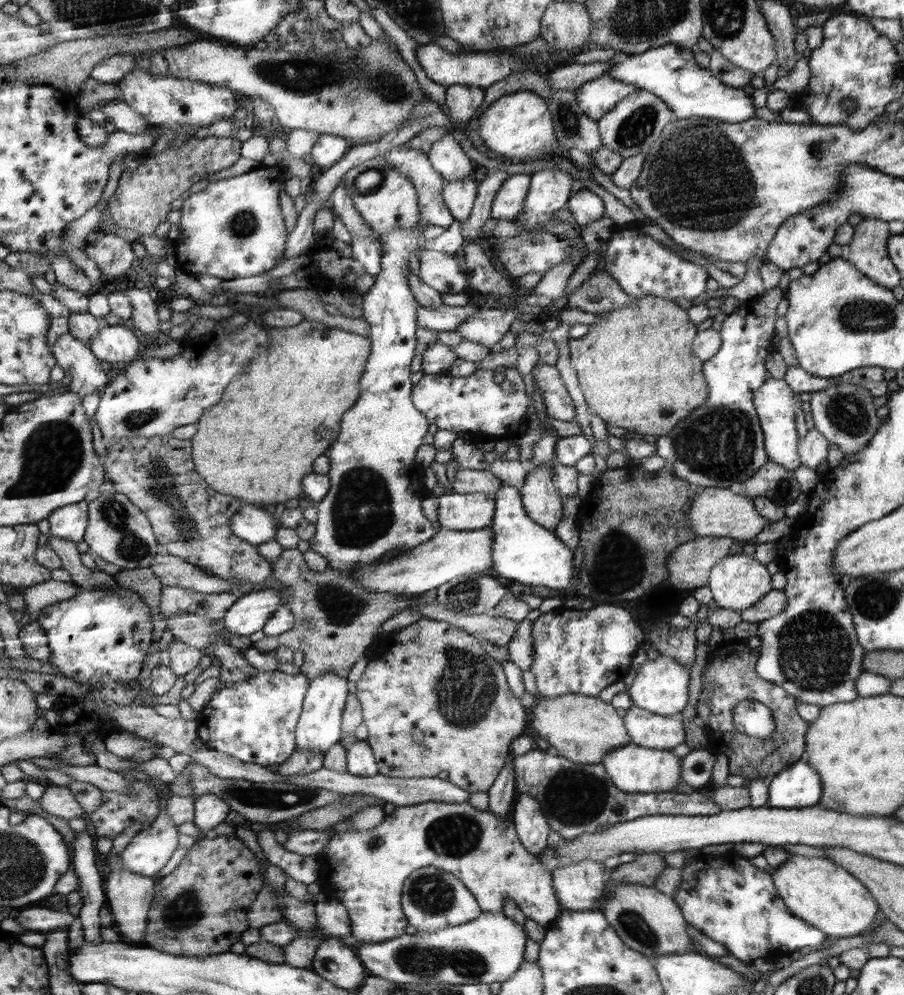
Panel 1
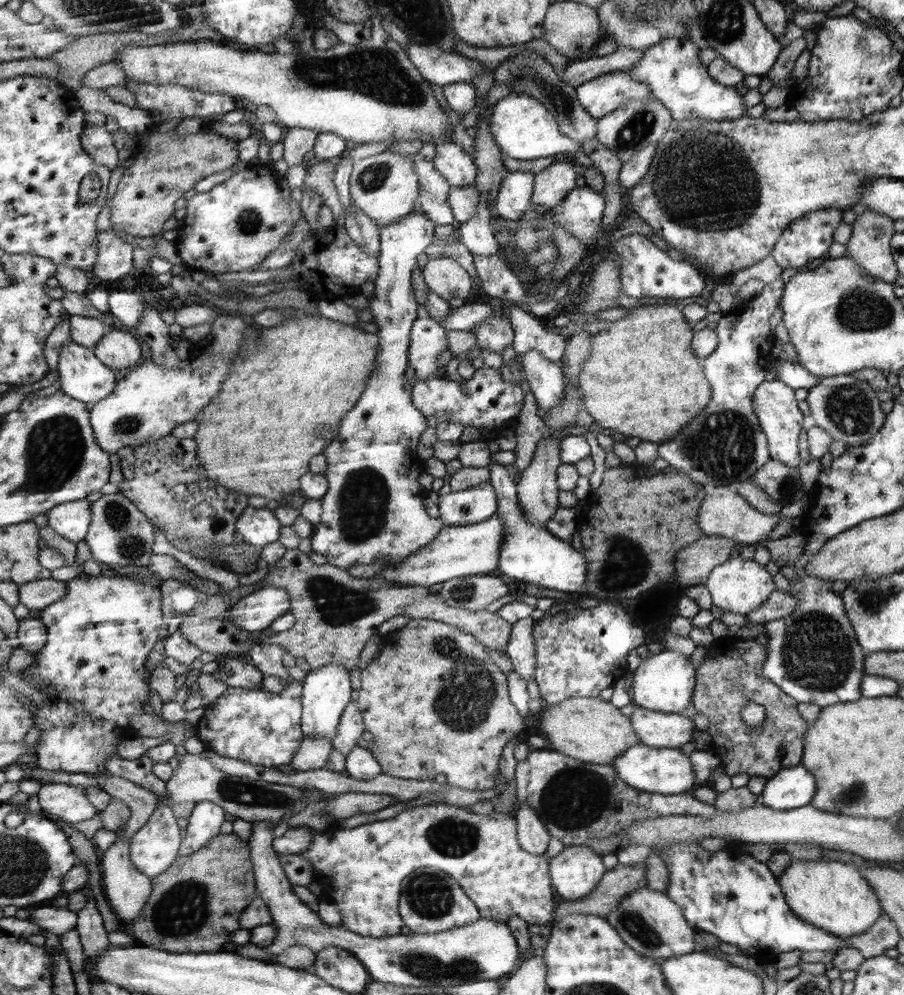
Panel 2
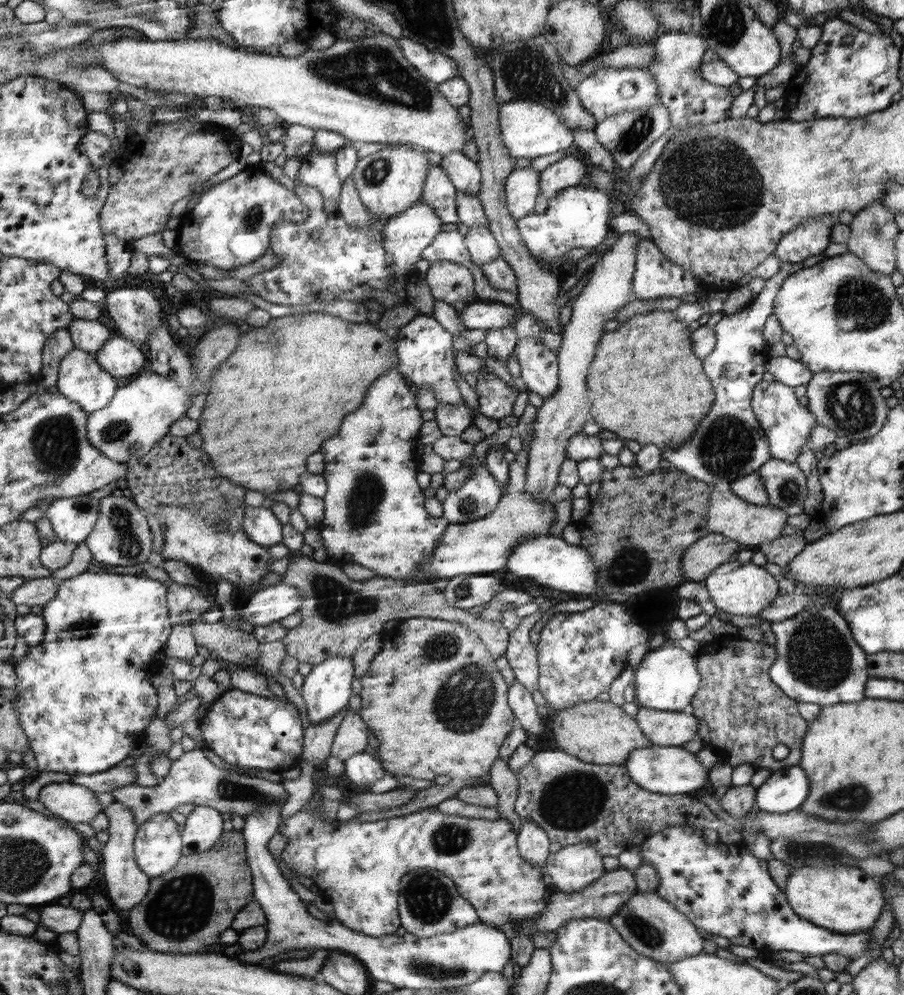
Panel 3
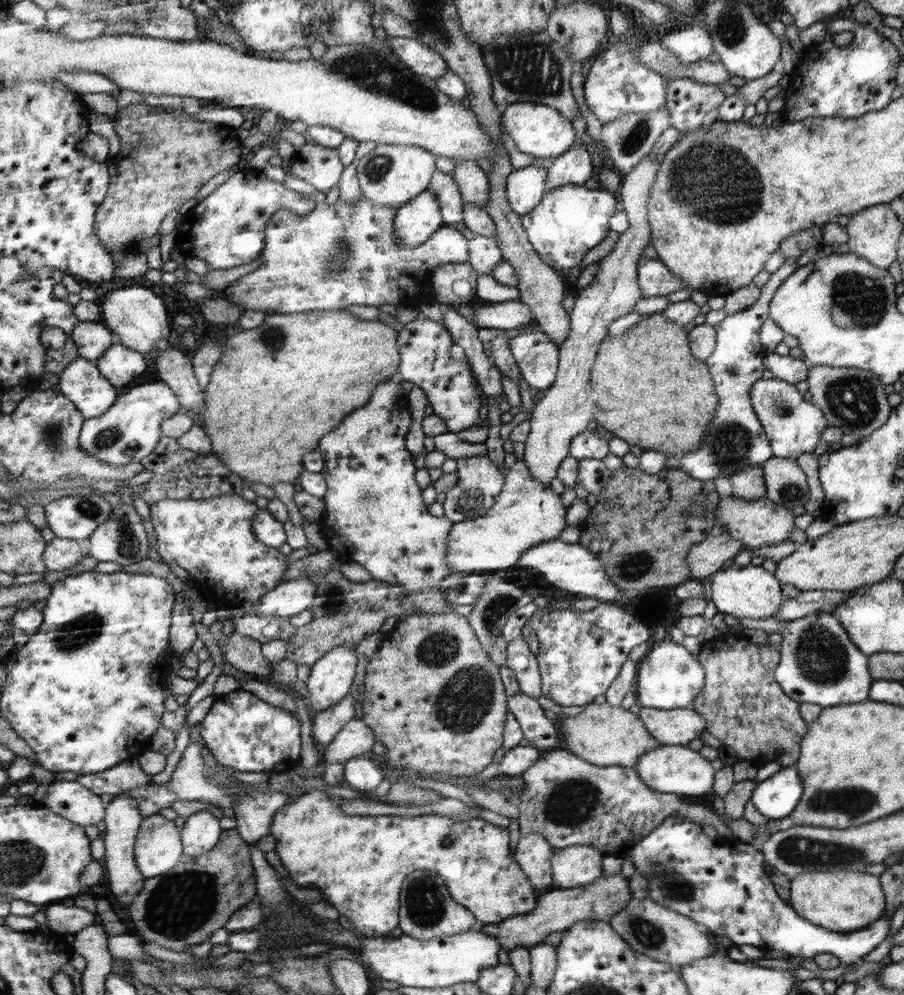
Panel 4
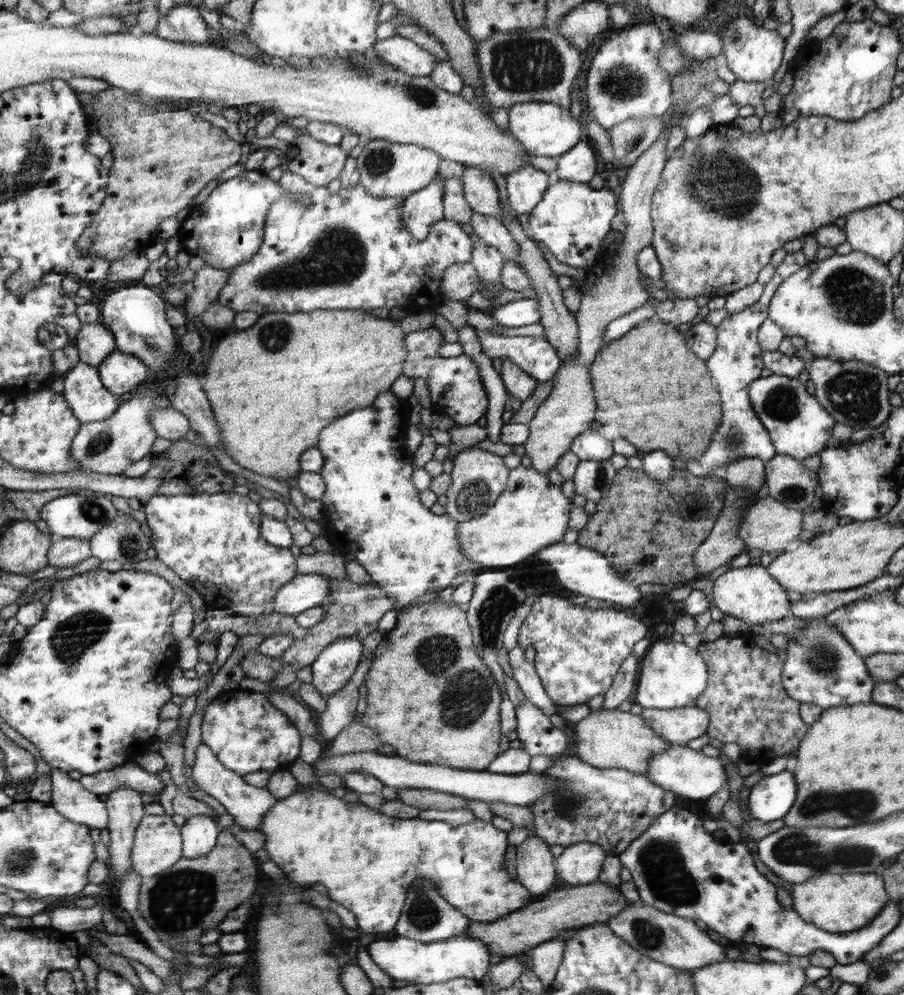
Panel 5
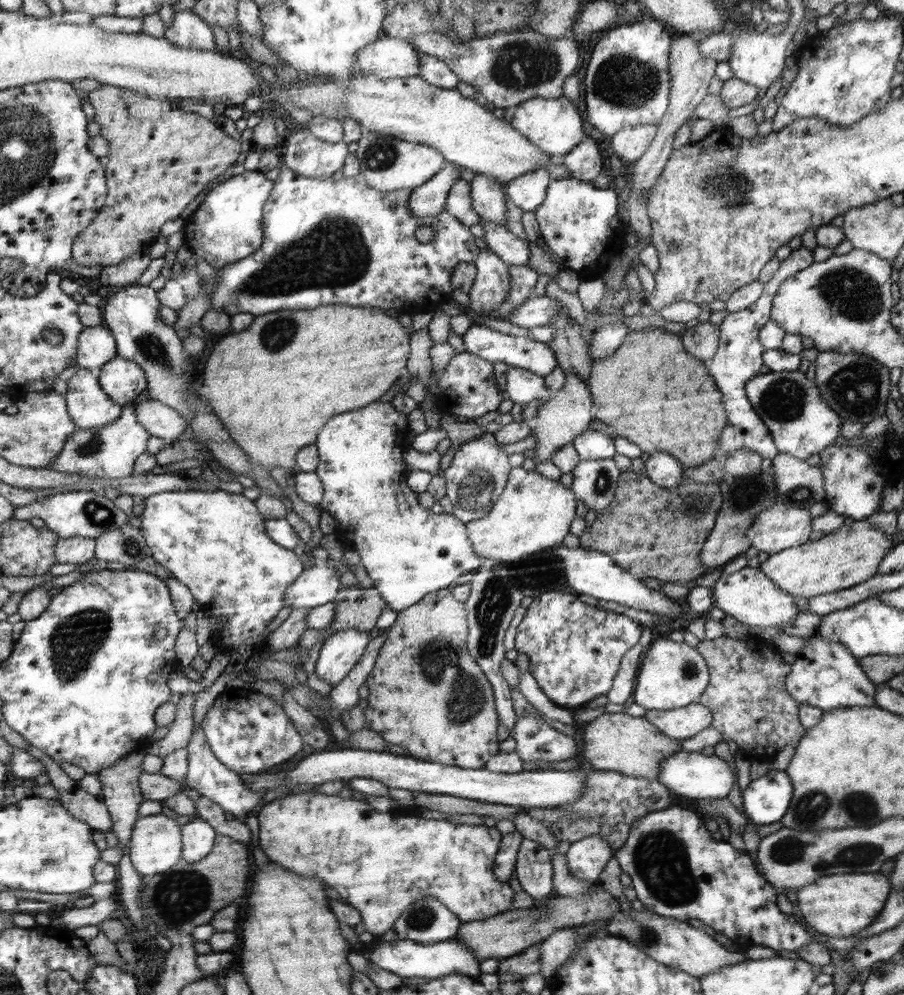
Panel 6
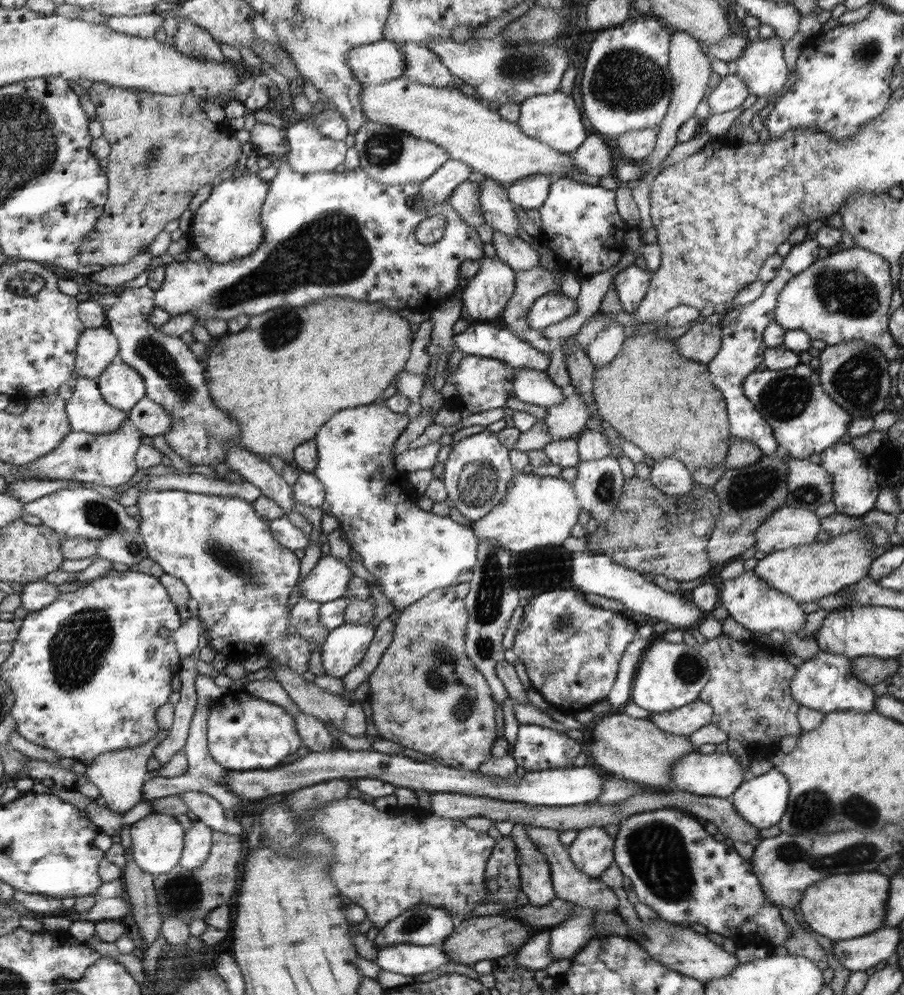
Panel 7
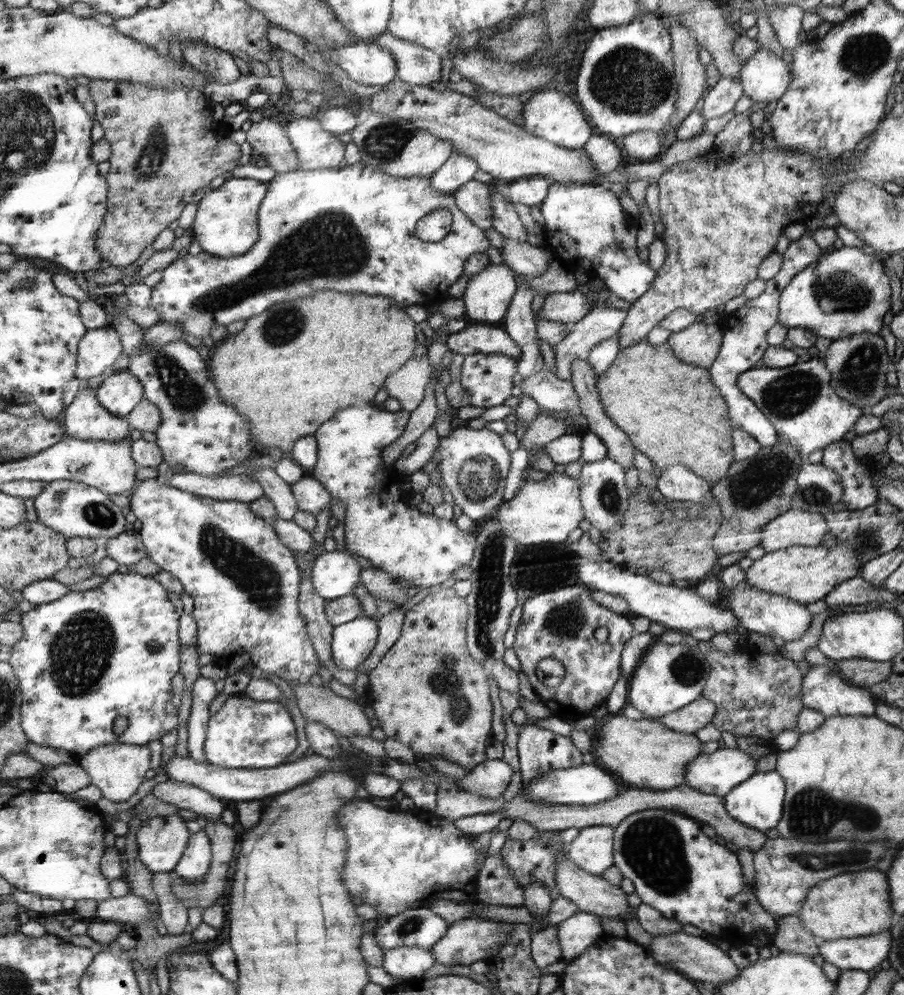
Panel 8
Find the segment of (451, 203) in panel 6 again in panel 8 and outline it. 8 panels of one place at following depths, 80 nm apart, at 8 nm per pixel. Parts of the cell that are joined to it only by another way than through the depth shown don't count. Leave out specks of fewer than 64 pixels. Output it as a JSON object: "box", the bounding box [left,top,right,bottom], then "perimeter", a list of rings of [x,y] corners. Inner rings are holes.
{"box":[452,179,493,231],"perimeter":[[[472,179],[452,195],[457,207],[465,212],[473,223],[477,223],[485,231],[493,227],[493,189],[490,183],[483,184]]]}

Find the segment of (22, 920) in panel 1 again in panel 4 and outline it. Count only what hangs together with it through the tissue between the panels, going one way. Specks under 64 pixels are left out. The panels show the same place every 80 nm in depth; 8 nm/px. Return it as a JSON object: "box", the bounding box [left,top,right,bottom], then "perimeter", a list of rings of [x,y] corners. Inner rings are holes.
{"box":[44,901,98,934],"perimeter":[[[62,901],[52,903],[44,914],[47,915],[47,925],[50,930],[58,934],[80,932],[98,920],[95,912],[74,905],[65,906]]]}

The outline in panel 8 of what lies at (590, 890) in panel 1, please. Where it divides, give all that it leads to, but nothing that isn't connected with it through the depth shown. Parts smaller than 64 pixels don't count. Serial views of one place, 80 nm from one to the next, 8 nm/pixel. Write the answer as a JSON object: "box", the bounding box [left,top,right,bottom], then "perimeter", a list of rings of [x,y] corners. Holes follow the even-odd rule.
{"box":[567,826,614,875],"perimeter":[[[589,826],[567,845],[567,856],[578,868],[601,875],[614,865],[613,826]]]}

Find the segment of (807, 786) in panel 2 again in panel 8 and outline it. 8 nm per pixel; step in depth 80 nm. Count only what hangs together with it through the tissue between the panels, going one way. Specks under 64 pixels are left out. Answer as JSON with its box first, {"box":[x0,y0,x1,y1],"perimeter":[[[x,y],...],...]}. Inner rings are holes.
{"box":[724,770,785,833],"perimeter":[[[776,770],[770,772],[756,772],[748,781],[732,789],[724,795],[726,811],[732,818],[746,826],[761,830],[763,833],[780,824],[785,813],[785,779]]]}

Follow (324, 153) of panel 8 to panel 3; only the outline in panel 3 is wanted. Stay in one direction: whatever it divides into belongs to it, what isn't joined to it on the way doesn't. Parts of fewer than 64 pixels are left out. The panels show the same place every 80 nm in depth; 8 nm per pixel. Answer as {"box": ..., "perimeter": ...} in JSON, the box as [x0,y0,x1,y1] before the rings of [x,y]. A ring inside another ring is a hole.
{"box":[297,152,341,200],"perimeter":[[[313,152],[298,160],[300,161],[297,178],[299,183],[316,188],[324,200],[340,200],[341,178],[338,176],[334,153],[318,155]]]}

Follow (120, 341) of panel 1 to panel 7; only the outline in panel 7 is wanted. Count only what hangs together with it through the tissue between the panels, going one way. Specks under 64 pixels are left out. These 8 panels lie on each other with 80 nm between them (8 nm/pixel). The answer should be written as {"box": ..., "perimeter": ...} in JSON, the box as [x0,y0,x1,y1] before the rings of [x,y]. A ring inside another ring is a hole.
{"box":[97,360,145,413],"perimeter":[[[120,360],[105,370],[97,380],[102,398],[111,407],[128,413],[144,398],[145,379],[132,366]]]}

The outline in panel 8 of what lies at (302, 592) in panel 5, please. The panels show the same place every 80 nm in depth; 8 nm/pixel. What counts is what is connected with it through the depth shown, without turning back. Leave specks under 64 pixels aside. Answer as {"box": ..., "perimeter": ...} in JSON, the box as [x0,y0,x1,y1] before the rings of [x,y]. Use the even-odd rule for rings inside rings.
{"box":[311,547,361,602],"perimeter":[[[343,547],[334,552],[324,551],[321,556],[318,556],[314,566],[311,568],[314,591],[321,598],[324,598],[326,602],[353,594],[356,586],[361,581],[361,567],[356,559],[356,555],[352,555],[348,550],[343,549]]]}

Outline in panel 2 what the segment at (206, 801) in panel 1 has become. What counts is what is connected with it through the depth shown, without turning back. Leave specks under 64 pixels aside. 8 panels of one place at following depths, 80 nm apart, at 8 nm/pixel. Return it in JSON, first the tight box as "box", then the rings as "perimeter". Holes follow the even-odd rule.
{"box":[181,802,226,856],"perimeter":[[[198,802],[188,817],[186,840],[182,841],[181,855],[188,856],[209,844],[224,824],[226,810],[216,802]]]}

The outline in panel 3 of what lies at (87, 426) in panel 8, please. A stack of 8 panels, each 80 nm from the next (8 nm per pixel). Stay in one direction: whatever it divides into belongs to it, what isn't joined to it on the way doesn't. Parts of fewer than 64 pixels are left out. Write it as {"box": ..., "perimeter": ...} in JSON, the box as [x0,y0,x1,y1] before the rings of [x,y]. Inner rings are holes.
{"box":[56,347,120,415],"perimeter":[[[74,347],[59,364],[56,385],[89,415],[104,408],[120,384],[98,364],[94,354]]]}

